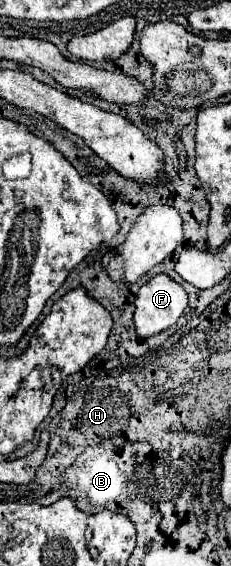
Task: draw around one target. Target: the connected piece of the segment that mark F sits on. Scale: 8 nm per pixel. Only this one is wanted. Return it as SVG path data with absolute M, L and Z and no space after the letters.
M155 274L139 288L135 306L137 332L141 338L149 338L179 320L187 308L187 292L167 274Z

